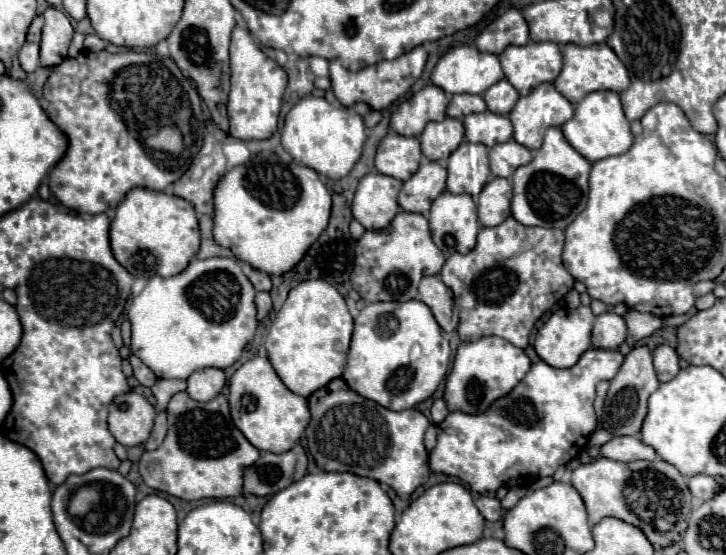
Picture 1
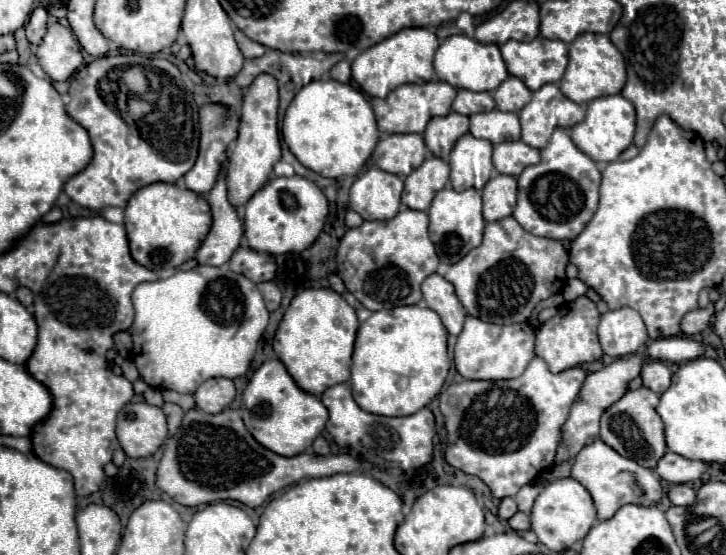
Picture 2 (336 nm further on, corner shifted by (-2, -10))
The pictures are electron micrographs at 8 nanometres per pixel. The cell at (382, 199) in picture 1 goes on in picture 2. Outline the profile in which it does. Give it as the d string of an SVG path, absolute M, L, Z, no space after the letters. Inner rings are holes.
M377 166L365 170L349 190L349 208L363 220L391 220L399 212L403 178Z

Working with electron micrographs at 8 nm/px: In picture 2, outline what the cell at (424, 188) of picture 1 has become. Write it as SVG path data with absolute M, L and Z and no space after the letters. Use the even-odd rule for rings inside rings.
M427 156L427 160L405 178L401 202L413 210L427 210L433 196L449 182L449 164L443 158Z

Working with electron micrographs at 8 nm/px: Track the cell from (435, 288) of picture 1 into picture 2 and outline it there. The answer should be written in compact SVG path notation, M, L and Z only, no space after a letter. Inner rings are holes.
M431 274L423 280L421 290L425 304L441 316L441 322L447 328L447 332L457 336L463 328L463 320L467 312L461 306L453 284L447 282L441 274Z

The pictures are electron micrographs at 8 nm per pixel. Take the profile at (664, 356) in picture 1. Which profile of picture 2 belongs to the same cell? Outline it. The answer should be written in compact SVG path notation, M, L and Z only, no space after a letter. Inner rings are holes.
M647 362L641 370L641 378L643 378L643 386L657 392L657 394L663 394L669 384L671 384L671 370L667 368L667 364L663 362Z

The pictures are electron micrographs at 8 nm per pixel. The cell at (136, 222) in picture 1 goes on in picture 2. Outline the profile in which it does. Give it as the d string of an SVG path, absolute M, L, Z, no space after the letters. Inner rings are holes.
M157 182L157 184L149 184L145 188L139 188L131 196L131 200L125 206L125 228L127 228L127 236L129 236L131 256L135 262L139 262L151 270L177 268L183 262L191 260L195 256L195 252L199 250L201 242L205 240L205 236L211 228L211 208L209 208L209 202L193 190L179 188L177 184Z

